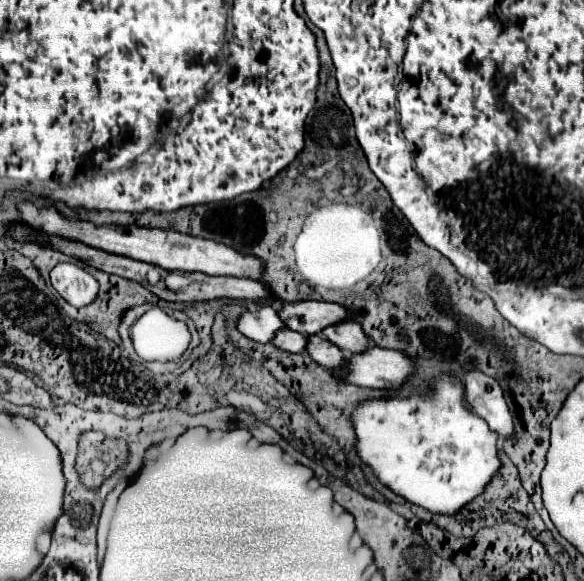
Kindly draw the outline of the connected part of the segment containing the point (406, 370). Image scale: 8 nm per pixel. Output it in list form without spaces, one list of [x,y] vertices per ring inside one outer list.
[[[372,347],[348,359],[344,381],[368,389],[398,391],[414,369],[416,365],[408,355],[392,349]]]

